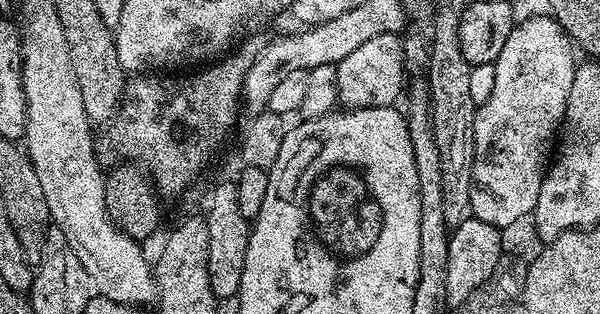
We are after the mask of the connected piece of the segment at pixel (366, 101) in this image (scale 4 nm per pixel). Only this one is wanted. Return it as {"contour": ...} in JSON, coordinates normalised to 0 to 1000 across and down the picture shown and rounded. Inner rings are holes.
{"contour":[[[667,108],[618,118],[590,156],[562,217],[562,312],[575,347],[590,341],[652,341],[670,312],[678,277],[675,156]]]}

